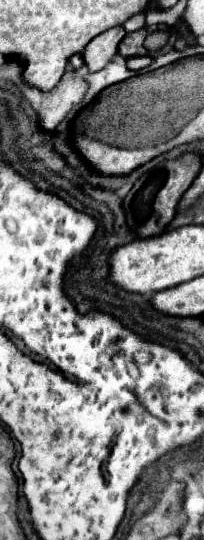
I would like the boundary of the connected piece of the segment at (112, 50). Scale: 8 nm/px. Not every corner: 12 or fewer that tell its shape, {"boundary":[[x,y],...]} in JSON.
{"boundary":[[122,26],[96,36],[84,48],[90,72],[102,70],[124,40]]}

